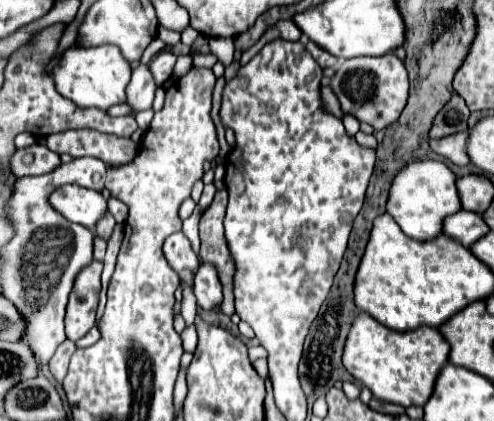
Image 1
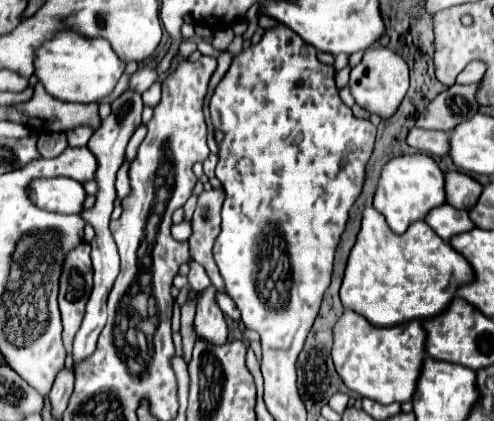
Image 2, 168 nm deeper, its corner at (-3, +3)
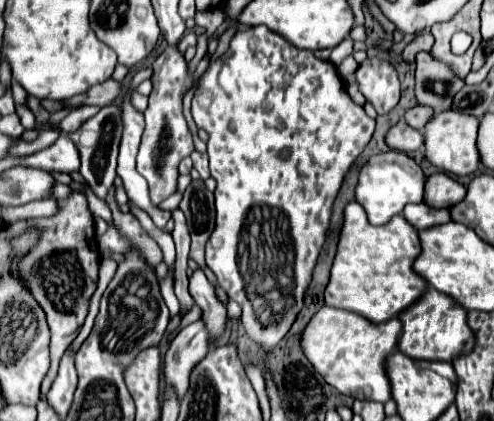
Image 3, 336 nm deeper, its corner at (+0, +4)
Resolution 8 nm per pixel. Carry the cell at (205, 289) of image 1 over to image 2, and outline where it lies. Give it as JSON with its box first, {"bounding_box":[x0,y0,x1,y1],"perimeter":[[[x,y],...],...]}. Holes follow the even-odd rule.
{"bounding_box":[194,284,228,344],"perimeter":[[[210,284],[206,290],[198,294],[196,302],[196,318],[194,318],[196,334],[212,344],[224,344],[228,330],[222,310],[216,304],[216,288]]]}

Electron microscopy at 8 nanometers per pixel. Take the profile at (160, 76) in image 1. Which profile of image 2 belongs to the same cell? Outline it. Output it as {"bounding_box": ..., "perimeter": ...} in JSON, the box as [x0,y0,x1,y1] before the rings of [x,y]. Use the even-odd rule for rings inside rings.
{"bounding_box":[130,64,158,92],"perimeter":[[[156,64],[154,66],[142,66],[138,68],[132,78],[130,78],[130,88],[136,90],[136,92],[144,92],[148,90],[158,78],[158,70],[156,70]]]}

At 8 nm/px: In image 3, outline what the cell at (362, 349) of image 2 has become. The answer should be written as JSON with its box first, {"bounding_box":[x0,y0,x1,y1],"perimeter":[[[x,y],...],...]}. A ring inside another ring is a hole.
{"bounding_box":[301,307,401,403],"perimeter":[[[321,307],[305,325],[301,335],[301,349],[313,369],[339,393],[363,401],[385,403],[391,399],[391,387],[385,375],[385,357],[393,353],[401,333],[397,317],[371,323],[369,319],[333,307]]]}

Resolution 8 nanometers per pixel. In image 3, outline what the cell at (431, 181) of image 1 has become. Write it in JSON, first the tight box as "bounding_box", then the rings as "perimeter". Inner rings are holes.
{"bounding_box":[355,151,425,225],"perimeter":[[[385,151],[373,155],[359,171],[359,181],[355,187],[355,201],[365,209],[371,225],[387,223],[393,215],[399,215],[407,203],[423,201],[425,175],[421,167],[401,151]]]}

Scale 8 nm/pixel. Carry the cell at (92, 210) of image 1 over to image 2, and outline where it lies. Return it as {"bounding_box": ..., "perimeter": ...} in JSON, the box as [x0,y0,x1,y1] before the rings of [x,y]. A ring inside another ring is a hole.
{"bounding_box":[28,178,86,214],"perimeter":[[[72,178],[34,180],[28,192],[32,196],[32,202],[48,212],[80,214],[84,210],[86,190],[80,182]]]}

